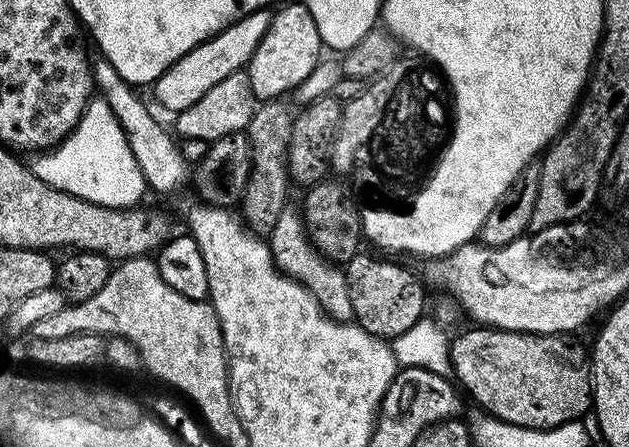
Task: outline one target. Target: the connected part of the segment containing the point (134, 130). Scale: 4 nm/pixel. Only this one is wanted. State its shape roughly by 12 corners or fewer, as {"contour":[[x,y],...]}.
{"contour":[[108,61],[93,72],[144,182],[171,193],[187,161]]}

